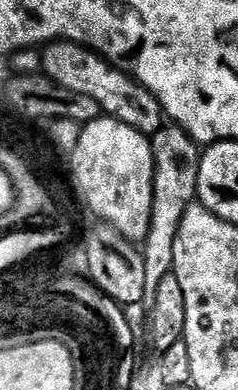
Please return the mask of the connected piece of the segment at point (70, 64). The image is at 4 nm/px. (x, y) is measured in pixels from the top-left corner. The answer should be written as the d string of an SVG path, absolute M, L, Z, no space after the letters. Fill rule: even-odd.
M54 41L44 46L41 69L44 76L59 83L59 87L68 87L82 95L91 95L91 99L101 105L102 114L119 119L146 135L161 130L163 110L155 95L151 90L143 88L141 82L130 76L126 70L106 61L101 54L94 53L83 45L76 45L74 41Z

